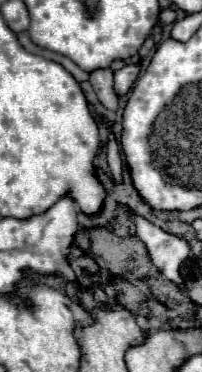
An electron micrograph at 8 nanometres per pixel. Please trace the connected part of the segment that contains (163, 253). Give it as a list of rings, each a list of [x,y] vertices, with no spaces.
[[[134,216],[136,222],[136,234],[146,244],[152,264],[160,270],[160,274],[166,280],[178,282],[180,280],[180,266],[178,266],[178,238],[176,234],[170,234],[152,222]]]

